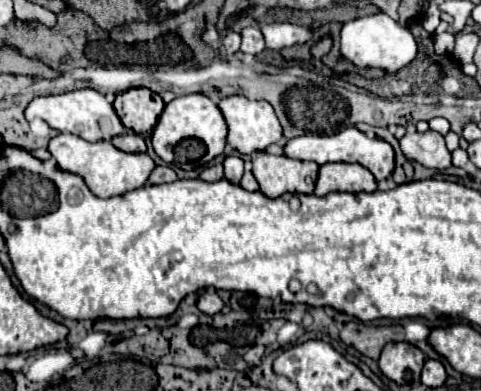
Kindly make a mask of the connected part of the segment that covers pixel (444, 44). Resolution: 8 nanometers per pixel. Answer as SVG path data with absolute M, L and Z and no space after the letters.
M443 32L435 36L435 52L437 54L451 54L455 46L455 36L451 32Z

